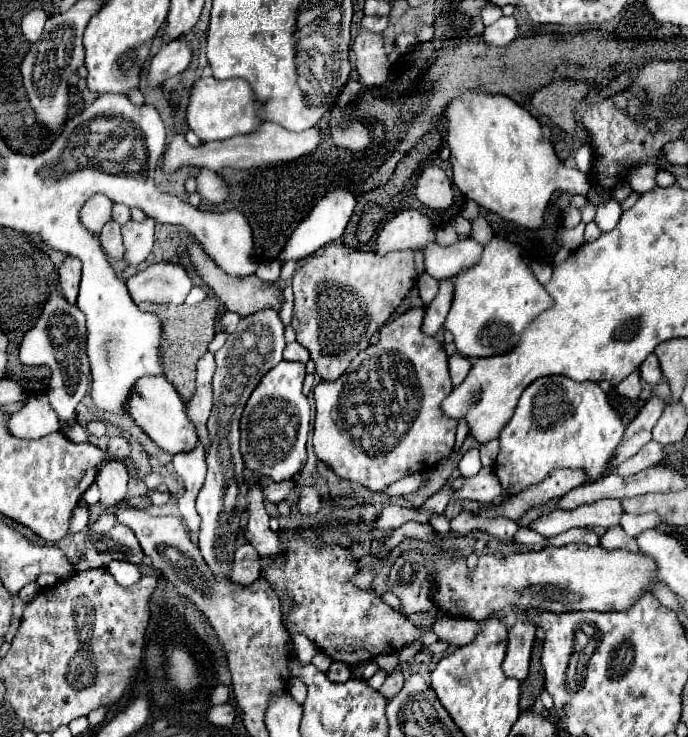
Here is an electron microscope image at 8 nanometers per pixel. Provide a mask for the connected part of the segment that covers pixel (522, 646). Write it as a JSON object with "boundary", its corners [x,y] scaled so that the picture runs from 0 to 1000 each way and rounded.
{"boundary":[[[750,844],[744,849],[738,860],[735,893],[730,898],[730,909],[735,917],[750,923],[762,923],[767,917],[776,860],[779,860],[779,849],[770,844]]]}

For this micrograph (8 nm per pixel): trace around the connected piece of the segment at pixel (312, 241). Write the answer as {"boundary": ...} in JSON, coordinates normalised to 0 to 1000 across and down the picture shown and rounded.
{"boundary":[[[506,252],[480,255],[468,266],[468,271],[453,282],[451,293],[445,299],[439,299],[436,307],[427,312],[427,318],[422,320],[422,326],[413,334],[410,347],[416,353],[436,353],[436,350],[445,350],[445,347],[456,345],[465,334],[494,323],[500,309],[503,309],[503,304],[506,304],[506,299],[509,299],[509,293],[512,293],[512,288],[515,288],[515,280],[517,280],[517,269],[515,269],[515,263],[512,263],[512,258]]]}

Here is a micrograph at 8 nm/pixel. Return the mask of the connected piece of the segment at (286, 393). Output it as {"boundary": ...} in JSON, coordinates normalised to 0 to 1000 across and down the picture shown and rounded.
{"boundary":[[[407,491],[381,513],[381,518],[369,526],[363,545],[355,554],[352,573],[349,573],[349,613],[358,632],[381,646],[392,646],[398,654],[424,651],[439,632],[445,630],[445,592],[451,581],[451,548],[448,540],[439,535],[439,518],[445,510],[445,497],[439,491]]]}

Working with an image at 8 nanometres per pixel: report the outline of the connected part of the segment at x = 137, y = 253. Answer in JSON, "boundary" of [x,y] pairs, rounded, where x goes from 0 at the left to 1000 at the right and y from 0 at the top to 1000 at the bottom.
{"boundary":[[[212,296],[209,301],[186,301],[183,307],[177,307],[177,320],[180,320],[180,355],[192,364],[203,361],[224,331],[224,304],[227,299]]]}

